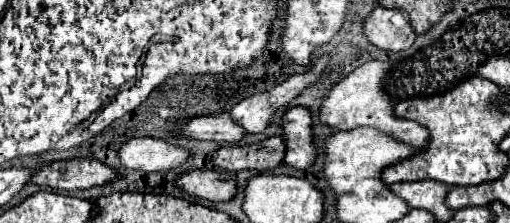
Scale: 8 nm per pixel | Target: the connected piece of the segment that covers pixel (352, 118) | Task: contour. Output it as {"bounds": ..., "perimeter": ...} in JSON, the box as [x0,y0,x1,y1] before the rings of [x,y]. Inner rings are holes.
{"bounds":[319,61,429,147],"perimeter":[[[369,61],[369,63],[361,65],[359,69],[355,69],[349,77],[339,81],[331,89],[329,97],[323,101],[323,107],[319,111],[319,119],[339,131],[349,131],[355,127],[375,127],[375,129],[381,129],[381,131],[393,135],[399,141],[405,141],[407,145],[413,145],[413,147],[427,145],[429,131],[423,125],[419,125],[417,121],[401,119],[395,115],[397,99],[391,99],[381,89],[381,85],[385,85],[385,69],[389,69],[387,61]]]}

